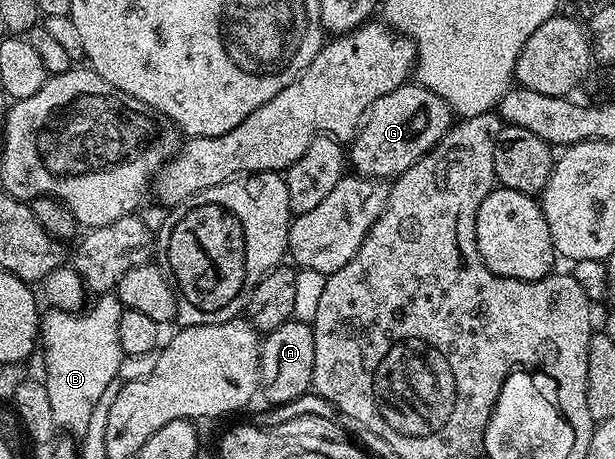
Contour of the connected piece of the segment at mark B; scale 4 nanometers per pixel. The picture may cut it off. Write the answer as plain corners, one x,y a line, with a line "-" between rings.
114,293
101,294
95,301
92,307
90,305
79,312
47,308
38,323
38,337
41,350
44,349
46,365
43,382
50,400
50,411
54,411
57,427
76,433
72,435
82,435
88,428
94,405
108,383
119,376
120,361
124,356
118,341
118,323
124,310
123,305

